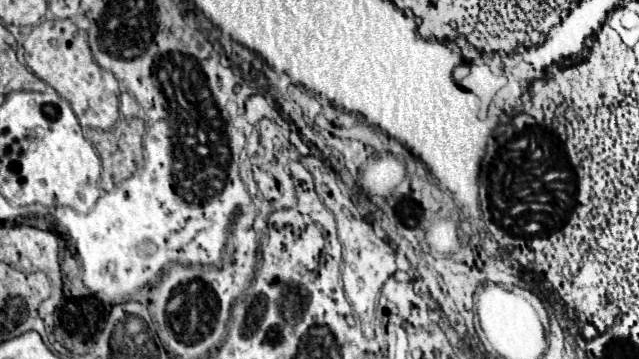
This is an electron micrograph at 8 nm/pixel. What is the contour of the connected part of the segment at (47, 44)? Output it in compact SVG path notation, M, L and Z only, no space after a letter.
M48 19L38 23L24 41L26 65L54 87L74 109L82 127L110 129L118 119L118 81L110 71L102 71L88 47L86 33L70 19Z

